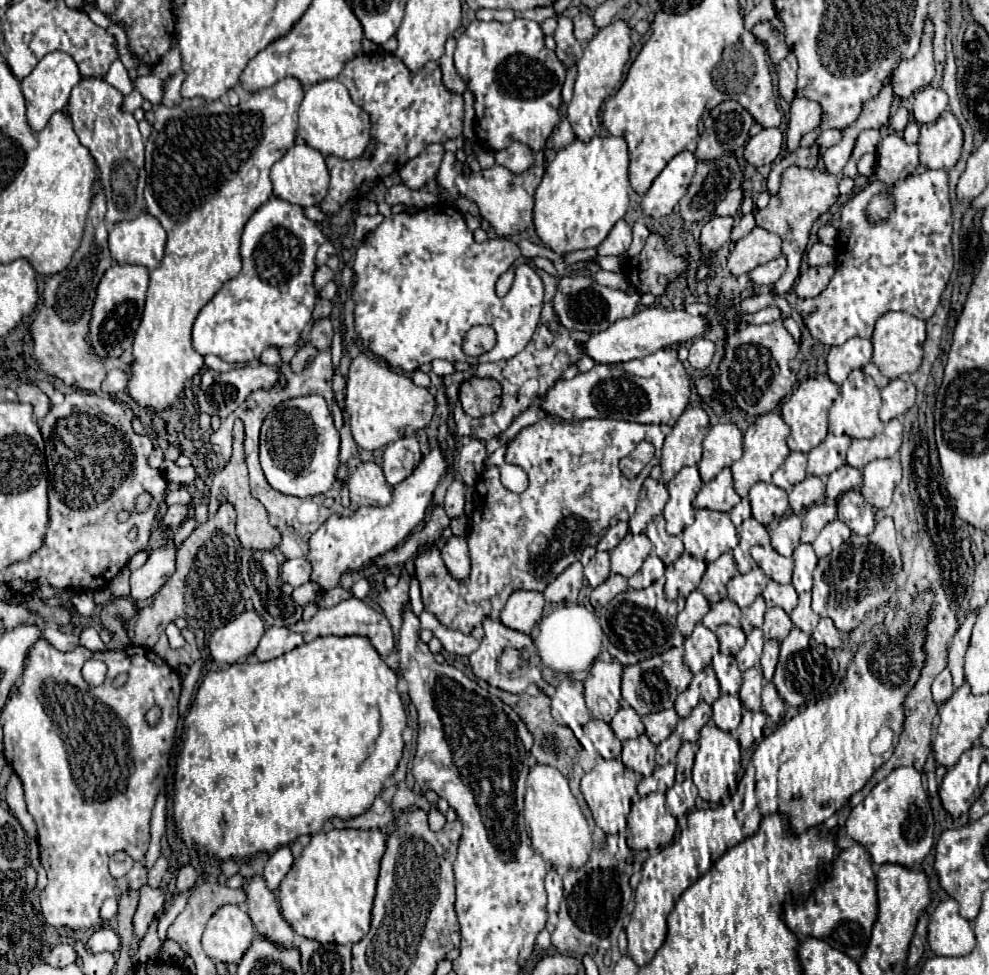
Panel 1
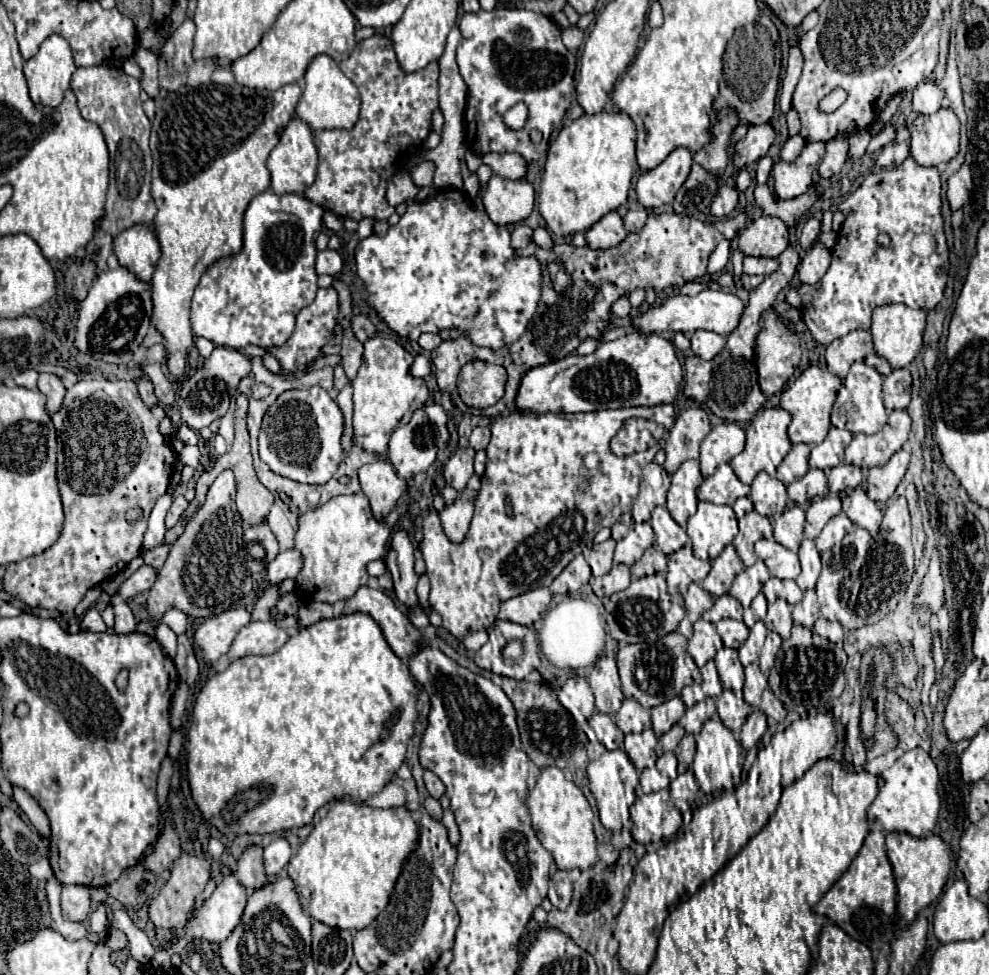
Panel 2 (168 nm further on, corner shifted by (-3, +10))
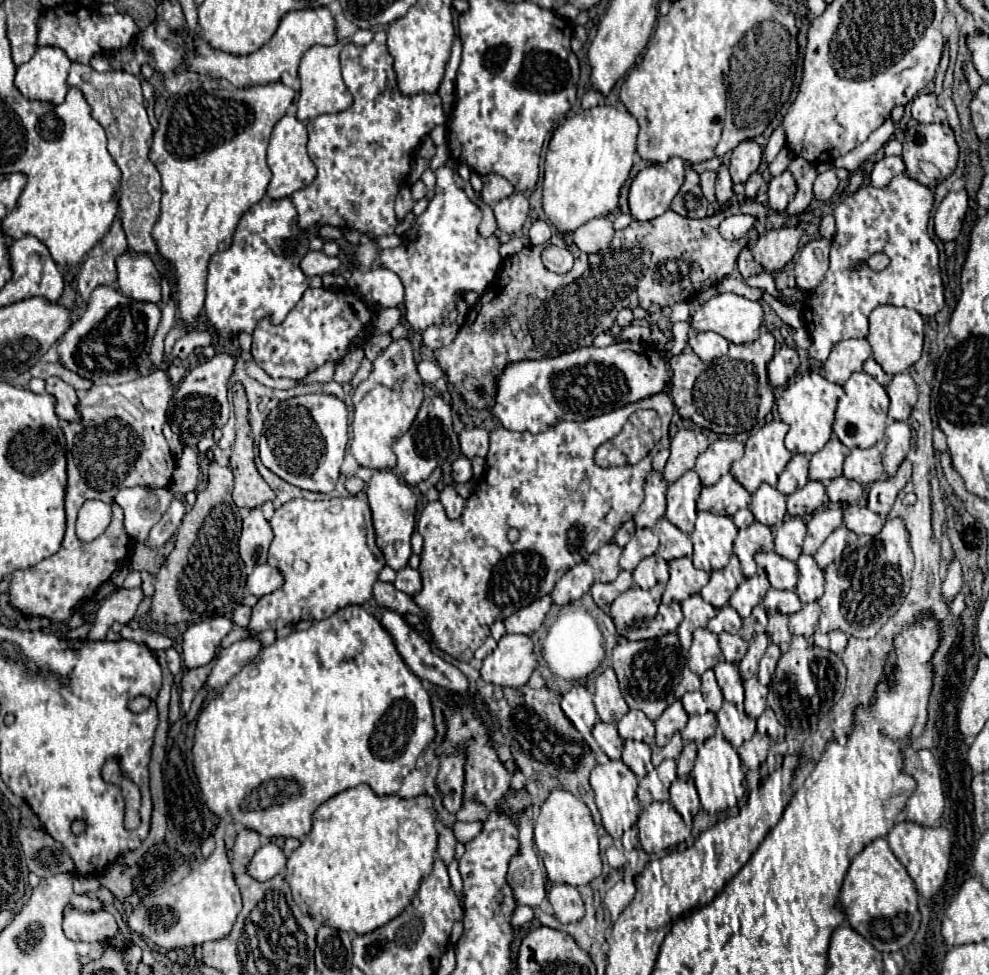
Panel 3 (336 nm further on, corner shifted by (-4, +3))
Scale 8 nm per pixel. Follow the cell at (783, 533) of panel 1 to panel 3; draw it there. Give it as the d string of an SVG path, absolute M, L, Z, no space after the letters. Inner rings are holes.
M787 516L783 524L775 530L775 552L795 562L801 554L803 538L805 538L805 522L801 518Z

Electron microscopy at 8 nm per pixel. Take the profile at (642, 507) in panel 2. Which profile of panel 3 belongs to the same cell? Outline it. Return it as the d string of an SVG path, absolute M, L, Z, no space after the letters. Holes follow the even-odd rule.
M651 470L645 482L645 500L639 506L637 514L633 516L639 528L653 528L657 520L665 514L665 492L667 492L667 482L663 474Z

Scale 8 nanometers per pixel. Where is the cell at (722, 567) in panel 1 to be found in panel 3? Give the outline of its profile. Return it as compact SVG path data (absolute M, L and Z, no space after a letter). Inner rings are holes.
M733 554L727 568L723 570L715 570L711 574L709 584L701 590L701 596L705 602L713 604L715 608L727 606L729 604L729 596L735 592L735 588L745 580L743 572L741 572L741 564L739 558Z

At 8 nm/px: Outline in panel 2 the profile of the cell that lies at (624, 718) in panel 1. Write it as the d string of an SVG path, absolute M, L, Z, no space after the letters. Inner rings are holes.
M626 699L620 711L614 715L614 723L624 733L640 733L650 725L650 711L640 707L634 699Z

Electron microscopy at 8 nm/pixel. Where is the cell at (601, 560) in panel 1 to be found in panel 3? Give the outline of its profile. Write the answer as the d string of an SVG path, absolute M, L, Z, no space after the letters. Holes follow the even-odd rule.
M615 542L605 544L599 550L595 550L589 556L589 564L595 572L595 580L613 582L619 574L619 556L621 556L621 548Z

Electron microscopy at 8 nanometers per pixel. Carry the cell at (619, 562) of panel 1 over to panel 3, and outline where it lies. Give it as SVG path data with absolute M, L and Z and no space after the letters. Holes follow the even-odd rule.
M641 528L635 532L635 536L627 542L627 546L623 548L623 554L621 554L621 562L619 566L623 570L635 570L635 566L647 558L647 556L653 556L659 548L659 538L653 530L649 528Z

